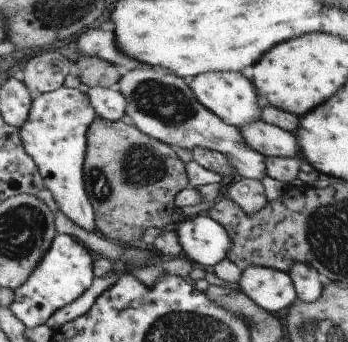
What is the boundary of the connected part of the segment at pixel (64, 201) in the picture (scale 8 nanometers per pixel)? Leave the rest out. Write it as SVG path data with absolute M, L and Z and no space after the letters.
M62 86L55 92L34 98L25 126L20 128L23 146L35 159L39 172L46 179L58 208L77 226L93 232L97 228L95 209L85 188L85 160L87 160L87 134L98 118L89 95L81 90Z

